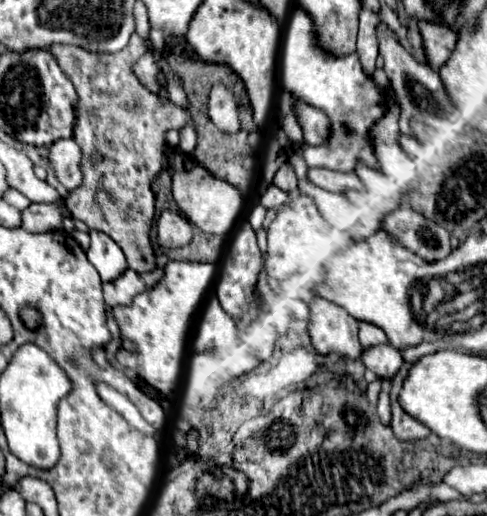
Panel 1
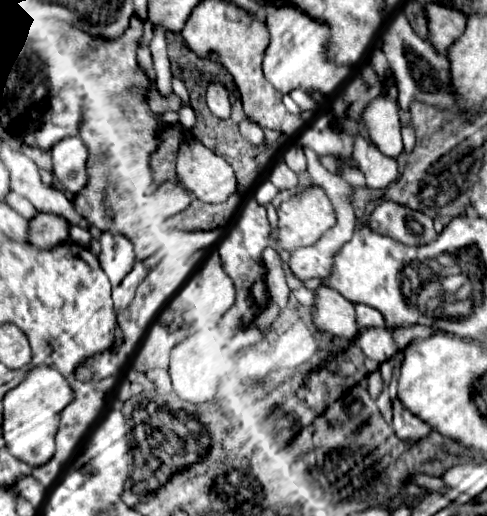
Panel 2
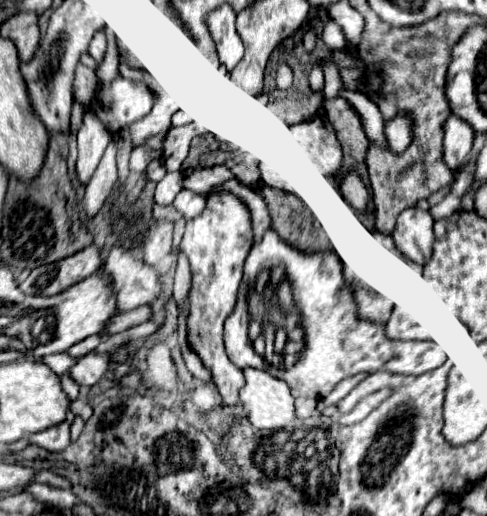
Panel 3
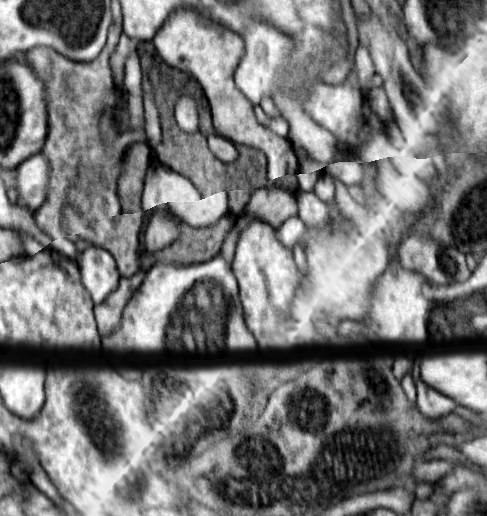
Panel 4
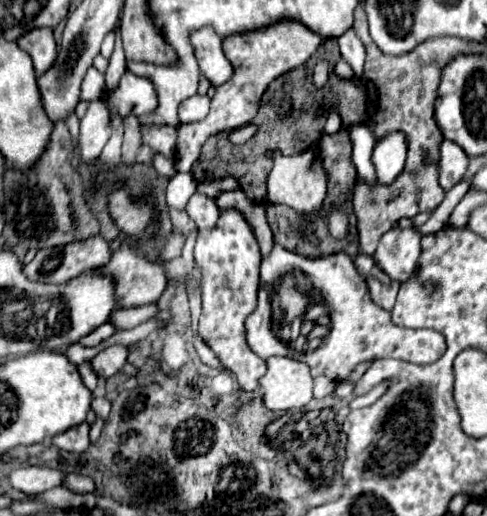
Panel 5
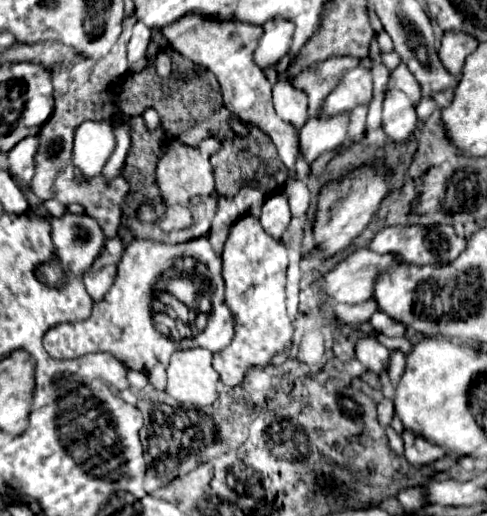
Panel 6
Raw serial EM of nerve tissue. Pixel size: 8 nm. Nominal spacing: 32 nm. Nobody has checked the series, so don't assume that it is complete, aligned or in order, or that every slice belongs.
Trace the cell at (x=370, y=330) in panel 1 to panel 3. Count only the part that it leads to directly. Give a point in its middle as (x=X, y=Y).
(x=82, y=348)

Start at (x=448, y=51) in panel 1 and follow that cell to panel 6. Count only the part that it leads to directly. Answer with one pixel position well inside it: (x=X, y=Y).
(x=455, y=47)

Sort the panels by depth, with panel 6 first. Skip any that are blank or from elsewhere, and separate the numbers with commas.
6, 5, 3, 4, 2, 1

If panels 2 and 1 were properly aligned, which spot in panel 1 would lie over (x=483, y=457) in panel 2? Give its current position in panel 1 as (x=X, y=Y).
(x=481, y=457)

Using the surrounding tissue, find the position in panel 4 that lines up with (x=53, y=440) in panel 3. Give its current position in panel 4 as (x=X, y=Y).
(x=433, y=406)

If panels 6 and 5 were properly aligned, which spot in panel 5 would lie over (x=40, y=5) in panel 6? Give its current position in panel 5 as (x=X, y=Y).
(x=458, y=0)

